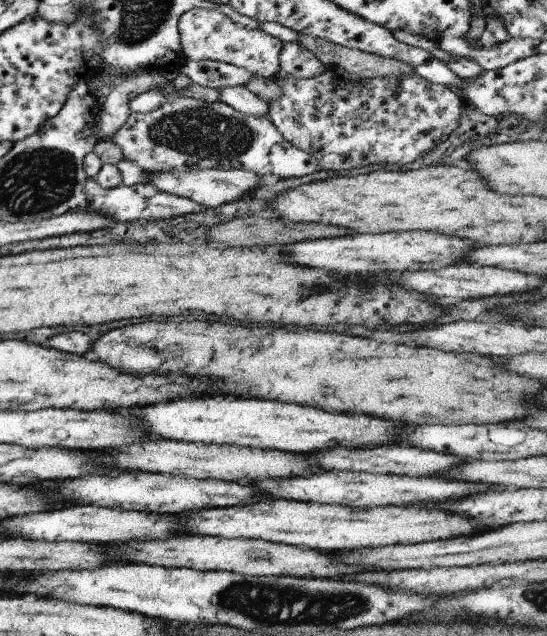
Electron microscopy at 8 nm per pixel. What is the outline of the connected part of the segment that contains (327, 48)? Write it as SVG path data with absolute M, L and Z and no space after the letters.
M298 34L298 43L314 53L326 67L342 67L353 78L367 80L368 77L418 77L418 71L414 71L410 63L404 63L400 59L355 50L306 34Z

